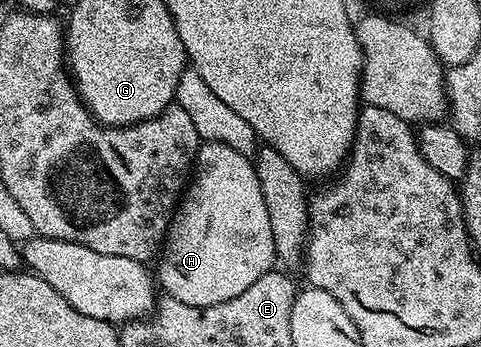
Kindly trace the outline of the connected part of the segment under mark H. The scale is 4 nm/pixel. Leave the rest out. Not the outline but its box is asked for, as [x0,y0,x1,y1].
[155,142,277,307]

